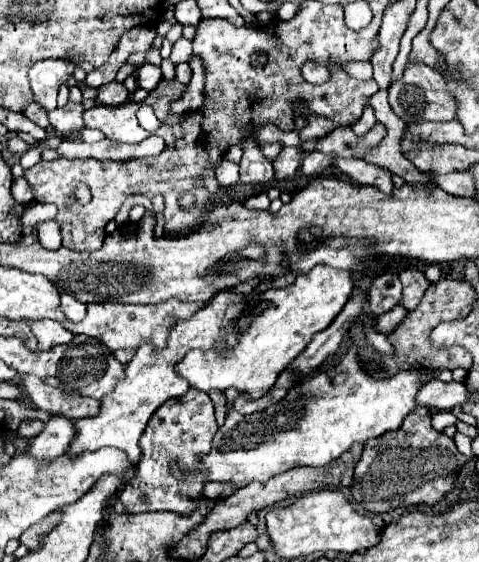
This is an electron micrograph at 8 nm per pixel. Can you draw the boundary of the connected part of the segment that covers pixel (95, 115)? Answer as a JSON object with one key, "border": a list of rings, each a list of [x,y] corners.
{"border":[[[125,103],[125,105],[117,105],[117,107],[95,105],[83,113],[83,121],[85,121],[85,127],[99,129],[109,139],[117,139],[117,141],[125,141],[125,143],[139,143],[139,141],[147,139],[149,133],[137,123],[137,117],[135,117],[137,109],[139,109],[139,103]]]}

